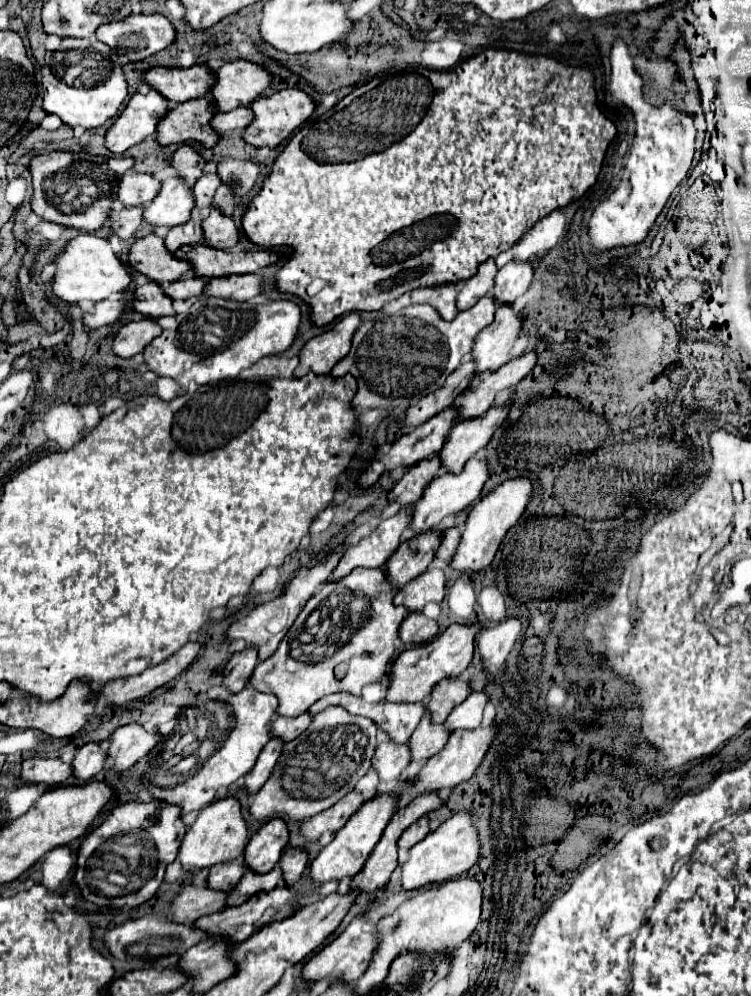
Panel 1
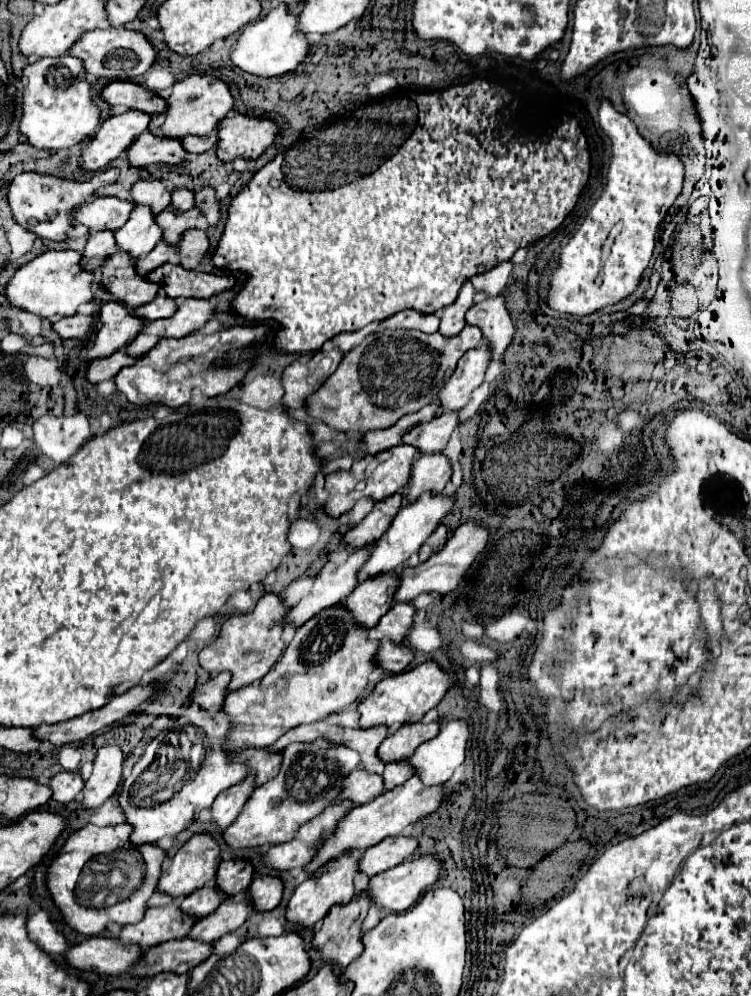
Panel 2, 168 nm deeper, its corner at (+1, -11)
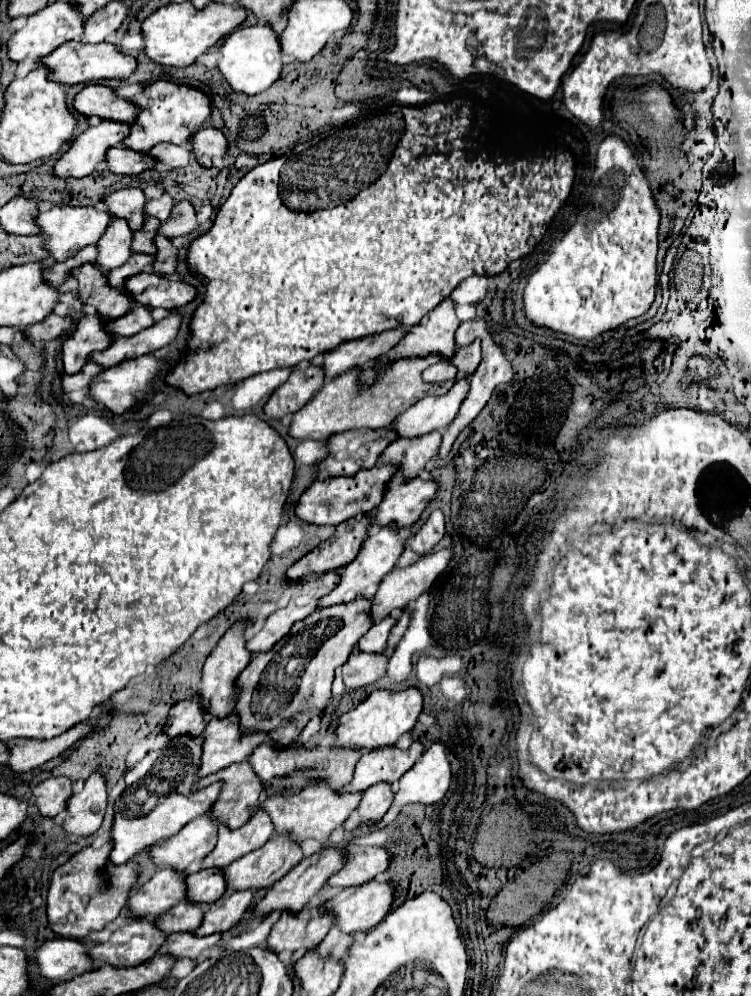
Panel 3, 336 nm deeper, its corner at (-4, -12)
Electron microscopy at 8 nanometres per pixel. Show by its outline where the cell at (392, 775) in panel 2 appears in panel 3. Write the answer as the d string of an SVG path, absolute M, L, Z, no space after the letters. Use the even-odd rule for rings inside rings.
M374 784L374 788L368 788L356 814L352 816L350 824L366 824L370 820L378 822L382 820L382 816L388 812L388 808L392 806L392 800L394 800L394 790L392 790L392 784Z

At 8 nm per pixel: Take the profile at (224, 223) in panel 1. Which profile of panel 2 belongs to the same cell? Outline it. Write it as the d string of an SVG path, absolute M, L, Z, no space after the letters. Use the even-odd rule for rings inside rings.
M189 229L185 231L185 235L181 237L179 245L179 265L185 269L195 269L203 257L207 257L209 253L209 239L205 235L205 231L199 229Z

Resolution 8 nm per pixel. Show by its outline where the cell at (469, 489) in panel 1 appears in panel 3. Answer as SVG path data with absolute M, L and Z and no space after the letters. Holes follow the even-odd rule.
M388 524L386 528L382 526L372 526L370 528L370 534L368 534L368 540L364 542L360 554L350 562L346 564L340 574L342 574L342 580L340 584L320 600L320 608L326 608L330 604L342 604L342 602L352 602L356 600L358 596L364 596L364 598L372 598L374 592L378 592L378 584L382 582L382 578L392 572L402 556L406 548L406 538L400 534L398 526L396 524Z

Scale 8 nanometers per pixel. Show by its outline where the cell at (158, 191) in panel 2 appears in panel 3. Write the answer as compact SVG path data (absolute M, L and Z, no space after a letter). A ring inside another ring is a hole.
M124 188L118 190L110 196L104 198L104 202L108 204L108 210L118 216L118 218L126 218L130 228L136 232L138 228L142 228L142 220L146 218L144 206L146 206L146 194L142 188Z

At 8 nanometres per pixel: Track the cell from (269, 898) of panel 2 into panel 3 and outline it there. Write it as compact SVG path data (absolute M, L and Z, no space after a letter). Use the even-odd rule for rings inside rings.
M244 890L244 892L232 892L226 894L224 900L216 900L206 908L204 920L200 924L200 928L196 930L198 936L208 936L214 932L226 932L230 928L234 928L242 916L246 912L250 912L252 908L252 900L254 900L254 892L252 890Z

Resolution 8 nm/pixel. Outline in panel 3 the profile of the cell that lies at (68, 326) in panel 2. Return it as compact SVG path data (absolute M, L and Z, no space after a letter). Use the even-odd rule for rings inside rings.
M50 314L46 320L30 326L26 330L26 336L32 340L32 342L50 342L50 340L56 340L60 336L66 336L70 334L70 328L74 326L74 320L70 316L56 316L56 314Z

